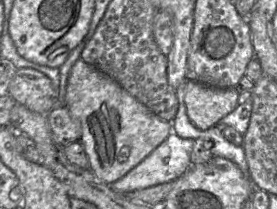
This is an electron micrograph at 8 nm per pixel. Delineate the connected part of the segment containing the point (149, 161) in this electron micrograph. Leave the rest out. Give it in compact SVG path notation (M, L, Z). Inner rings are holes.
M171 133L142 162L111 185L120 193L142 190L177 180L192 166L195 140Z

